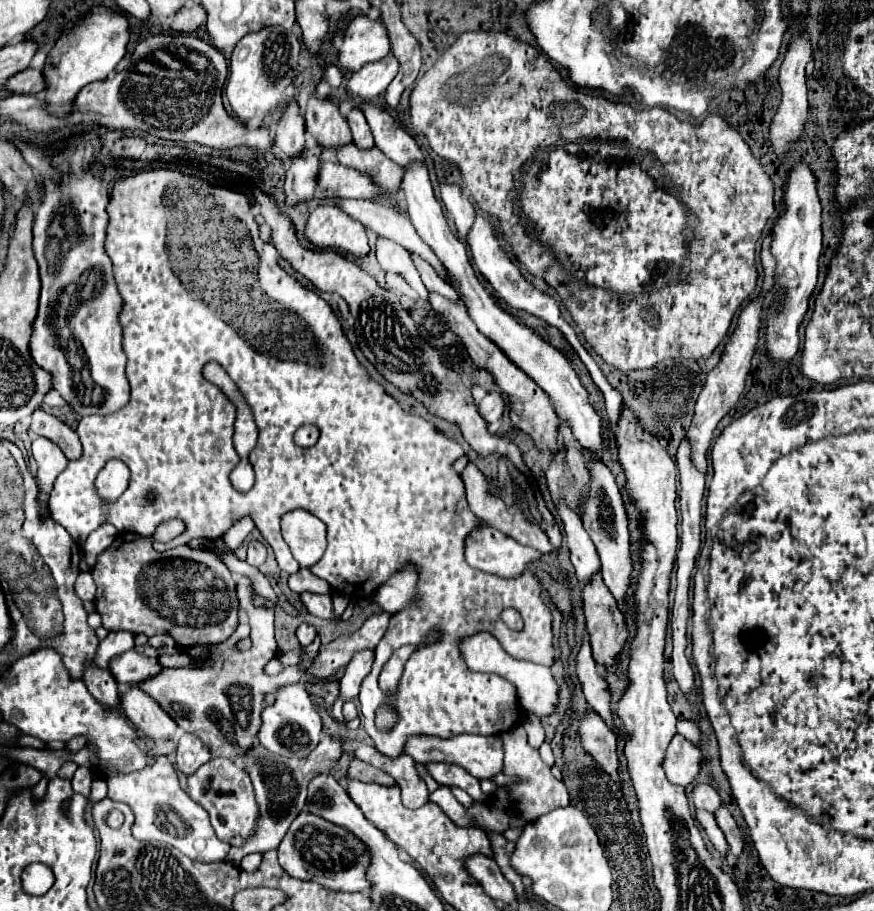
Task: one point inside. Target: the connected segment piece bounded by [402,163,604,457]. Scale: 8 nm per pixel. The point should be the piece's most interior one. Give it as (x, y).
(545, 365)

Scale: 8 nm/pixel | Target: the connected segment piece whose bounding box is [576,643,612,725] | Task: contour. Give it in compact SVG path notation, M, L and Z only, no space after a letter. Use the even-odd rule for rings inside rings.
M582 643L578 655L576 655L576 677L582 685L584 697L588 705L608 723L612 725L612 711L610 711L610 695L606 681L598 673L598 667L592 659L592 651L588 643Z

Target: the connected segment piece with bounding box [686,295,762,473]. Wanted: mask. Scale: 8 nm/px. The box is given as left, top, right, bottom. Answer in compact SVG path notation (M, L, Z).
M762 295L742 309L740 319L738 319L738 327L730 335L720 363L708 373L706 385L702 387L702 393L698 395L698 401L694 407L694 419L686 431L686 441L690 441L690 457L694 461L694 467L702 469L702 473L706 473L706 451L710 447L714 429L716 429L718 421L736 405L736 401L744 389L744 379L750 369L750 359L752 359L754 347L758 343L760 321L762 321Z

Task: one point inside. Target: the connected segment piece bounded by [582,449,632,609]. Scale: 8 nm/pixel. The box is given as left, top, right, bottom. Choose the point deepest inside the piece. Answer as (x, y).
(604, 518)

